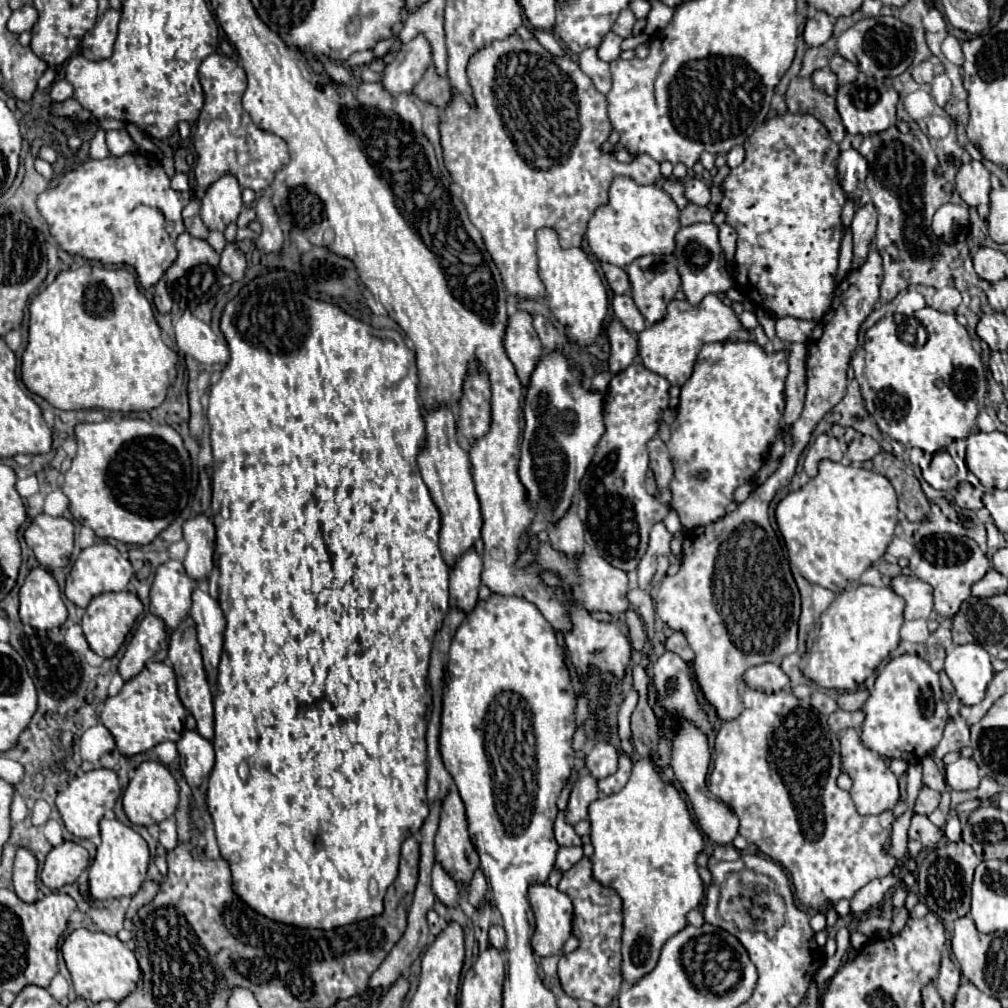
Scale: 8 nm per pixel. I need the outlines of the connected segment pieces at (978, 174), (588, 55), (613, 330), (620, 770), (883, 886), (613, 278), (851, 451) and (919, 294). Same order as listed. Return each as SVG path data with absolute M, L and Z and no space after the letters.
M977 160L963 164L957 172L955 188L963 198L963 202L969 204L971 208L977 208L979 204L989 202L989 192L991 192L989 170Z
M589 48L585 52L579 54L579 64L581 64L581 70L593 80L595 88L603 94L609 92L611 88L611 74L609 74L609 64L607 62L601 62L597 58L597 50L595 48Z
M611 320L607 324L607 338L611 344L611 360L609 360L609 368L613 374L617 374L619 370L627 368L635 356L637 356L637 338L625 330L625 326L617 320Z
M619 752L617 771L597 782L599 784L599 792L605 794L605 796L615 794L617 790L621 790L625 786L625 782L629 780L629 774L631 774L631 760L623 752Z
M891 873L886 877L875 878L873 882L869 882L869 884L867 884L865 888L861 888L861 890L857 892L857 896L853 898L853 902L851 902L851 912L865 912L865 910L881 904L885 892L887 892L891 886L895 886L897 881L898 877Z
M603 264L601 268L603 268L605 278L607 278L607 282L609 282L609 286L611 286L611 290L615 294L627 294L631 290L629 278L627 278L627 274L625 274L623 268L613 266L613 264Z
M855 434L855 438L853 438L853 442L849 444L849 448L847 448L847 458L851 460L851 462L865 462L865 460L871 460L877 452L879 452L881 448L879 448L879 444L871 438L871 436L863 436L863 434Z
M909 284L907 292L909 295L903 295L897 307L897 312L909 317L914 316L917 310L920 310L926 306L933 308L933 302L927 302L925 300L925 291L928 289L939 289L933 288L933 286L925 286L921 284Z

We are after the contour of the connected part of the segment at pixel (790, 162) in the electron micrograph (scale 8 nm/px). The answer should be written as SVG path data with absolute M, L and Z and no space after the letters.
M791 112L769 118L747 138L743 146L745 160L723 180L721 200L721 208L727 214L725 222L739 234L735 280L753 304L767 308L777 318L793 316L799 320L819 322L833 302L839 242L843 236L841 210L845 204L845 192L841 190L833 164L839 154L839 146L829 138L827 128L815 116Z

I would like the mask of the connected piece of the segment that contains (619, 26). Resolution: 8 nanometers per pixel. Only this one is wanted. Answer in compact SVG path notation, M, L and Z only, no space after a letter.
M625 8L625 10L619 14L617 22L613 24L613 32L617 32L621 38L627 38L627 36L631 36L635 22L637 22L635 14L633 14L629 8Z

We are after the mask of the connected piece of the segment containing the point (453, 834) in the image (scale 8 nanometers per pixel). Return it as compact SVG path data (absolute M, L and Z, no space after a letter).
M455 788L449 790L441 804L435 854L437 862L441 862L455 882L469 882L473 878L473 870L479 866L479 856L467 834L463 800Z

